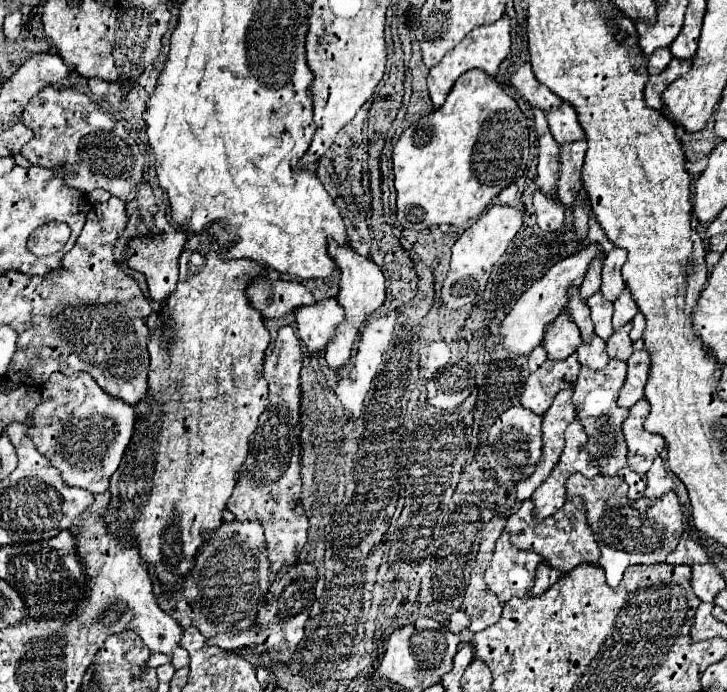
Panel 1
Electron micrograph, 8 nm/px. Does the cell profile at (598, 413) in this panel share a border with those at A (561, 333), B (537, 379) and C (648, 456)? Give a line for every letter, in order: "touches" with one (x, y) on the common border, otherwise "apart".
A: apart
B: touches (577, 377)
C: touches (624, 438)

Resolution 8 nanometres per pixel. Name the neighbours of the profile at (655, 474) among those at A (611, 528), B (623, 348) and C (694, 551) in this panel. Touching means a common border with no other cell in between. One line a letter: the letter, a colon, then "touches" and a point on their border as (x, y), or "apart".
A: touches (657, 498)
B: apart
C: apart

